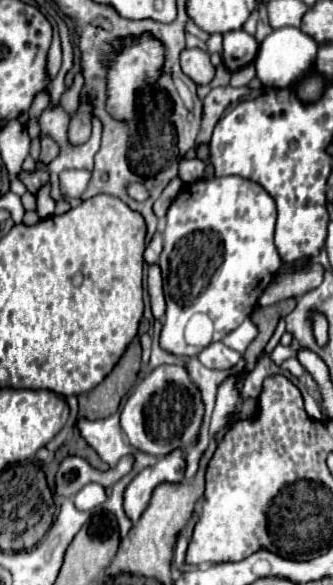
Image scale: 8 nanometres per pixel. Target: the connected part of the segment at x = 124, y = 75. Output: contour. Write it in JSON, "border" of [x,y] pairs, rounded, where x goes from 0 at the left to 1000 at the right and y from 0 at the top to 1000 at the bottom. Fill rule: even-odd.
{"border":[[[426,60],[414,70],[390,77],[366,77],[366,87],[348,94],[342,108],[324,118],[324,190],[348,203],[390,203],[402,197],[408,156],[432,156],[432,149],[456,145],[474,135],[474,121],[486,115],[492,87],[474,70],[450,60]]]}

